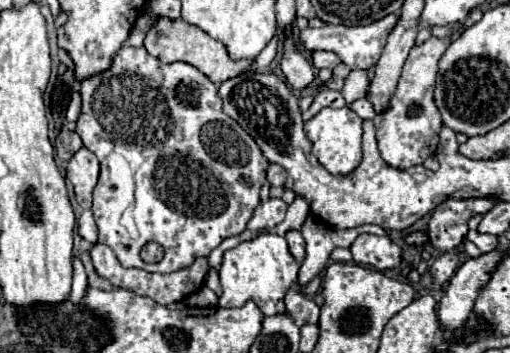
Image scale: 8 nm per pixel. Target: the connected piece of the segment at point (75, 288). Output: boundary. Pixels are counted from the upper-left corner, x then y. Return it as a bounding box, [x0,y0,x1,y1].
[70,258,86,304]

